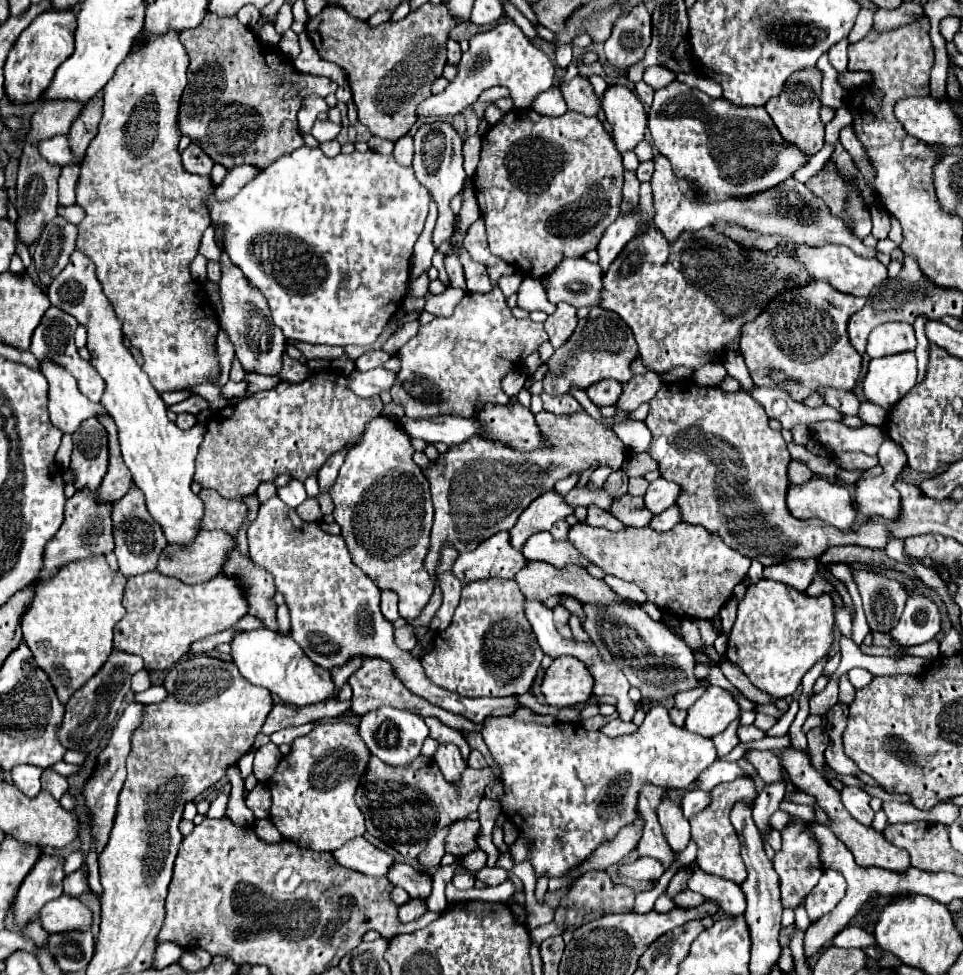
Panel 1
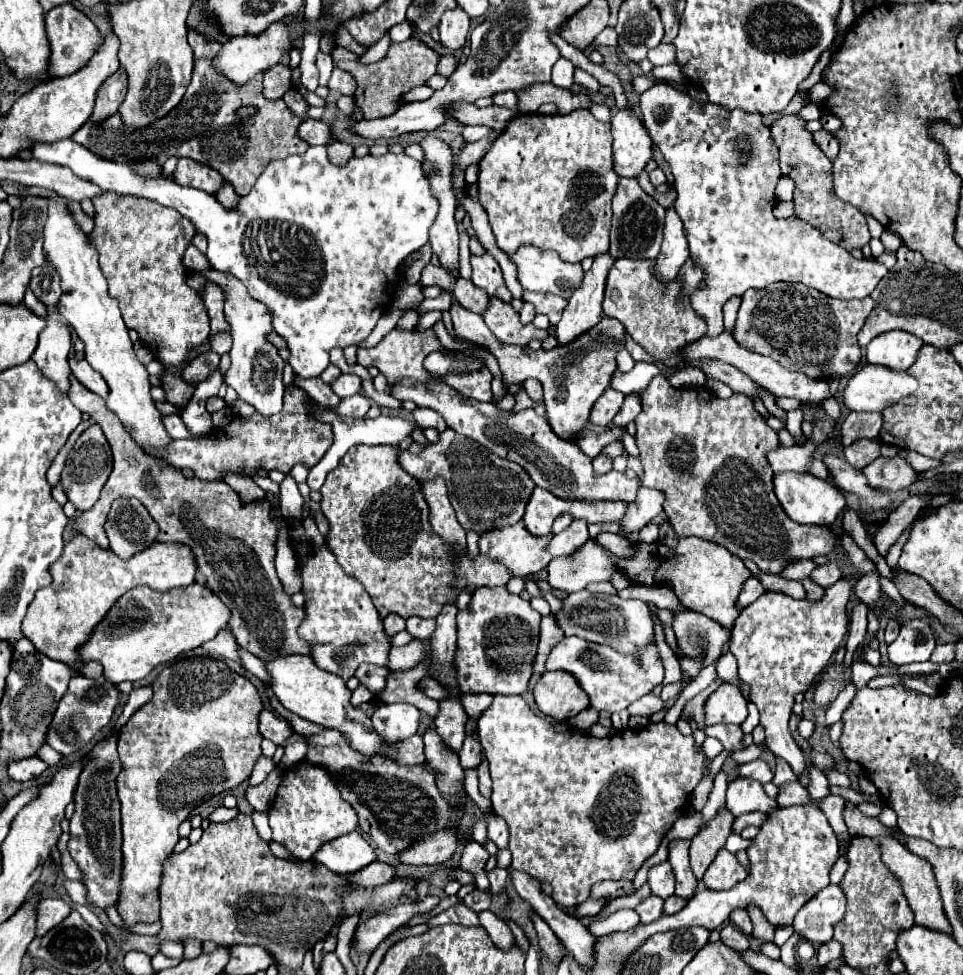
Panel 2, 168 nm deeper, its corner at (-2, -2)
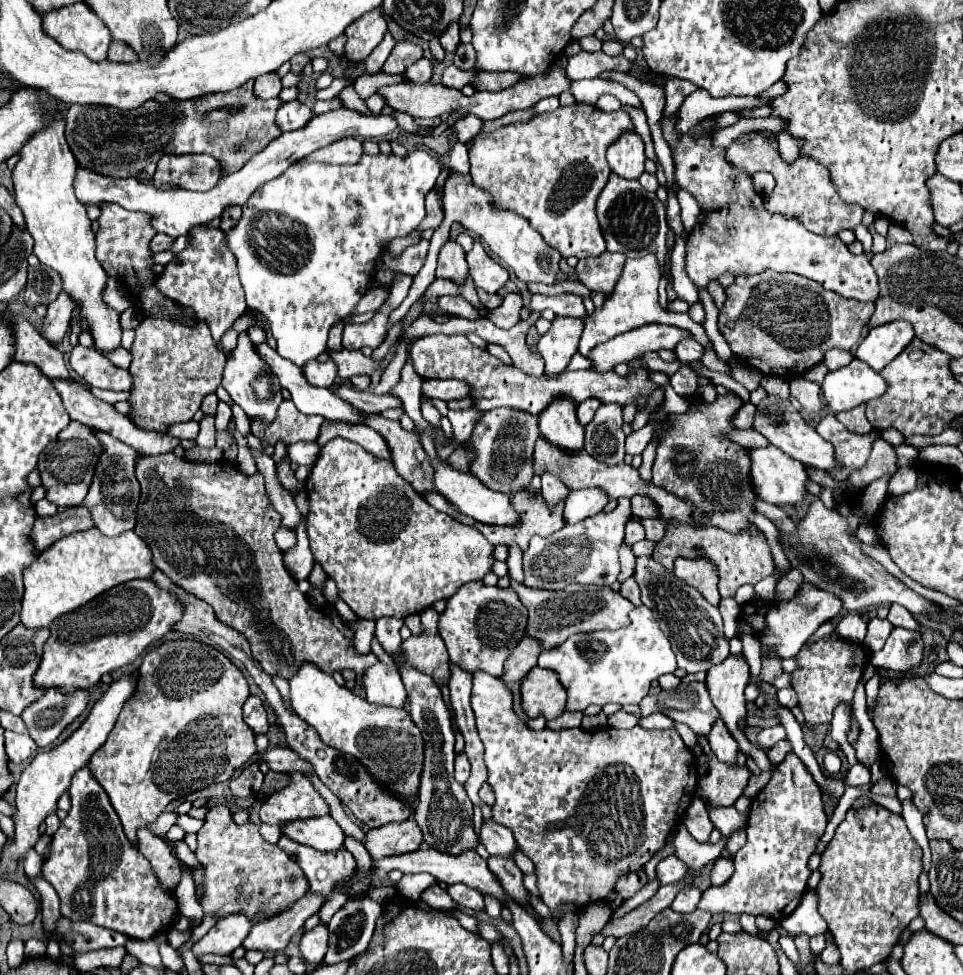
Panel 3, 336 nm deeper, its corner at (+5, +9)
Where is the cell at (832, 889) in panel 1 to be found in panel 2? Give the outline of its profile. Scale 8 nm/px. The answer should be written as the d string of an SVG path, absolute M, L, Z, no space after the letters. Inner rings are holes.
M828 884L812 902L806 902L804 908L794 918L794 930L800 932L810 942L828 942L832 940L836 922L846 914L846 898L838 884Z

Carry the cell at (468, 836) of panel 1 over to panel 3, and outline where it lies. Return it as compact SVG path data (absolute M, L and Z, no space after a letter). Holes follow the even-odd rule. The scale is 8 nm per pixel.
M407 819L405 823L387 823L385 827L365 833L365 849L373 859L417 851L421 841L423 835L415 819Z

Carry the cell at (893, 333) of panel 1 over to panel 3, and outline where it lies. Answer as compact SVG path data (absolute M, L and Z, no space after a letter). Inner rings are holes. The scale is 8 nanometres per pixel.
M893 321L881 327L873 327L857 347L855 357L865 361L871 369L881 371L913 341L913 337L913 327L905 321Z

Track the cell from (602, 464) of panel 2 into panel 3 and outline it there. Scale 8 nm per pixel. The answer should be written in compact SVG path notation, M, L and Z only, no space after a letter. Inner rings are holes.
M603 403L593 421L585 427L585 451L605 465L617 465L625 457L623 407L619 403Z

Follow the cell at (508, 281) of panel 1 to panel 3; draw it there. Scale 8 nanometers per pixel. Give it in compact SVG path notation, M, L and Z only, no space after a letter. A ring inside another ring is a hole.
M475 241L473 249L467 253L467 263L469 263L469 275L475 287L487 293L497 293L497 289L501 289L509 279L507 269L501 267L497 261L493 261L485 253L479 241Z

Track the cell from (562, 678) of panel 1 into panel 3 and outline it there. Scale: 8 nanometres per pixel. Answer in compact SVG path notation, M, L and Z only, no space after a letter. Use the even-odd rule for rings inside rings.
M533 667L521 679L521 707L531 719L559 717L565 711L565 701L565 689L553 671Z

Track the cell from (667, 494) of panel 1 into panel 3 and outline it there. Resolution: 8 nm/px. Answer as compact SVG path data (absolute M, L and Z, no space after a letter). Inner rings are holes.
M619 499L619 507L609 513L597 513L575 525L565 525L549 537L533 537L523 553L523 585L533 589L563 589L569 583L613 585L619 575L619 547L625 535L625 523L631 515L631 501Z

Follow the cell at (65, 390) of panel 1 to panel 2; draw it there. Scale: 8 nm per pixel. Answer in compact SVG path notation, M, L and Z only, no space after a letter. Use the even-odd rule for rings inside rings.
M50 320L44 332L40 334L40 342L36 352L32 354L32 360L36 362L38 370L54 382L54 386L68 396L70 376L72 370L68 366L68 354L70 354L72 342L70 342L70 328L64 322Z

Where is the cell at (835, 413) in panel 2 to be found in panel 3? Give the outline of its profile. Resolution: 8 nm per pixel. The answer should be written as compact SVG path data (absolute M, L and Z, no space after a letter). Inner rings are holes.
M823 361L817 363L817 365L813 365L813 367L805 373L805 377L807 377L809 381L817 381L817 383L823 383L825 375L827 375L827 365L825 365Z

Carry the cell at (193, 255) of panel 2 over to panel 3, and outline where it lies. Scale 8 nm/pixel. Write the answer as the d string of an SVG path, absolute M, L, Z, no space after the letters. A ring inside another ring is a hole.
M157 233L155 239L153 239L149 245L151 245L151 251L153 251L153 253L157 253L157 251L167 251L167 249L173 245L173 239L169 239L169 237L163 235L163 233Z

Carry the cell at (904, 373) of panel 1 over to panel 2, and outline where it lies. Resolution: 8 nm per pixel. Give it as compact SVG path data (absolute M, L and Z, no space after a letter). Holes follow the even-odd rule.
M866 364L850 378L844 390L844 404L856 412L882 412L902 398L912 396L916 388L918 382L908 372L886 370L884 366Z

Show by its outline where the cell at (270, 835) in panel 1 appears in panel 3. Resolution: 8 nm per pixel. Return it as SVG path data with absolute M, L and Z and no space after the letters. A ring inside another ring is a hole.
M285 835L279 839L277 845L303 869L303 873L305 873L305 877L307 877L307 881L309 881L311 891L327 897L325 905L319 909L319 915L321 915L321 923L329 923L329 919L331 919L331 917L347 903L347 899L349 899L347 895L343 895L343 893L339 891L339 885L345 883L345 881L349 881L349 879L353 877L353 873L355 873L357 863L355 863L353 855L351 855L347 849L341 849L341 851L313 851L313 847L305 847L305 845L301 845L301 843L295 843L295 841L291 841L291 839L285 837Z

